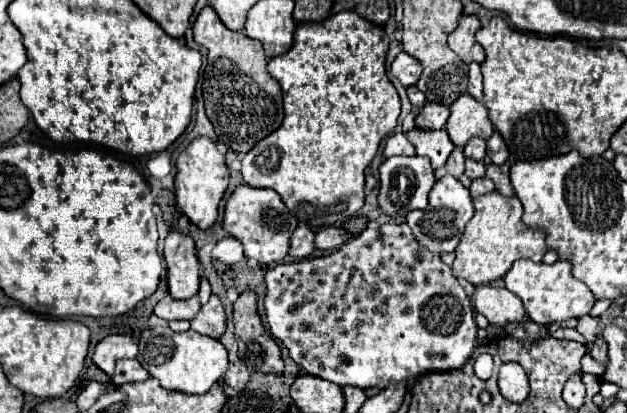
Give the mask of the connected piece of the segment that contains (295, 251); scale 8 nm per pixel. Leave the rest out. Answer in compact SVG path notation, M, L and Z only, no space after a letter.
M300 226L292 234L292 244L290 244L290 256L294 260L304 260L314 252L314 232L308 226Z

